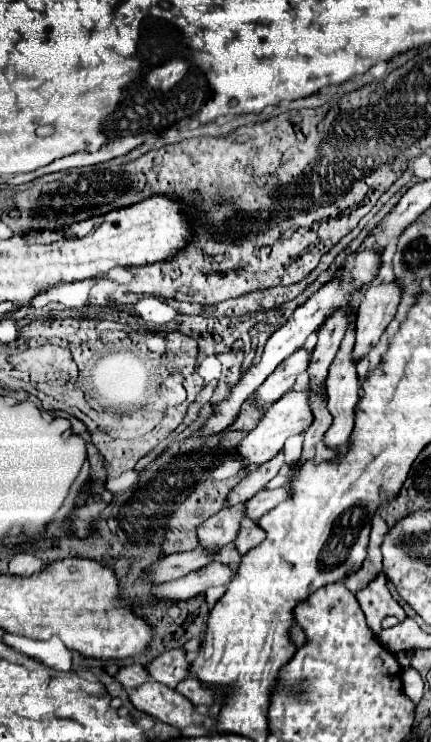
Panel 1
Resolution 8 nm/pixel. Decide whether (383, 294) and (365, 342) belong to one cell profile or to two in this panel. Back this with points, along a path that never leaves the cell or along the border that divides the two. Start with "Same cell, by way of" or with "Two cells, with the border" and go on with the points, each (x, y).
Same cell, by way of (376, 318)

